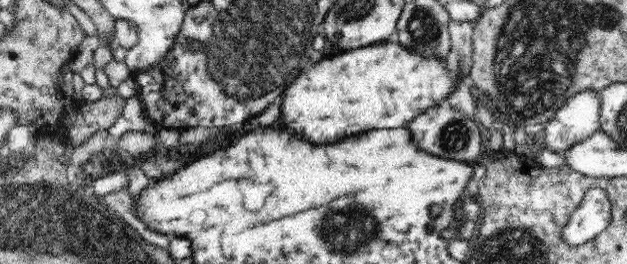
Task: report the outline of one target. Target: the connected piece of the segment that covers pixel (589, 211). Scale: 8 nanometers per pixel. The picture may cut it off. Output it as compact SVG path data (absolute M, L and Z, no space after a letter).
M593 188L583 196L577 211L570 216L569 224L562 228L562 238L568 245L585 244L604 231L610 220L610 203L606 193L600 188Z

